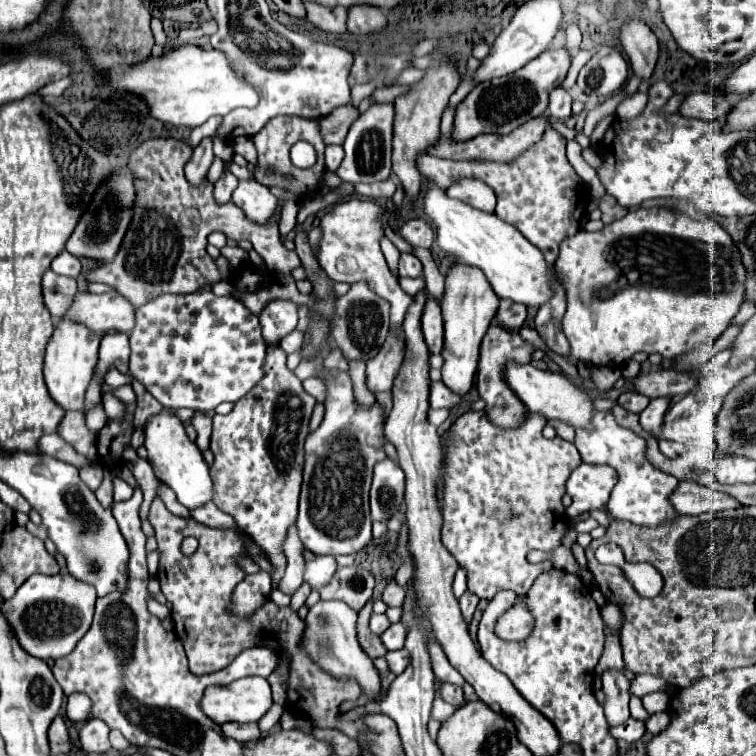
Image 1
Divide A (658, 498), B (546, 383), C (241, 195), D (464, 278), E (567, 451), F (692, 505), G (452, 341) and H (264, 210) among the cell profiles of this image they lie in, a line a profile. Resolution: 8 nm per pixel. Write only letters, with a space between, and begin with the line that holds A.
A
B
C H
D G
E
F

